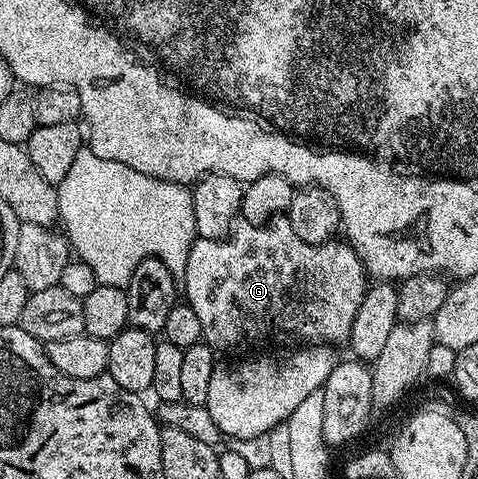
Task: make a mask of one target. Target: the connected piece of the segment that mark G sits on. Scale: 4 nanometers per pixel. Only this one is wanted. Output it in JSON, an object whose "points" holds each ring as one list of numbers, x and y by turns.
{"points":[[279,215,265,225,239,220,224,239,198,237,188,251,184,301,200,318,202,341,215,351,234,349,269,333,291,333,302,343,335,343,349,338,352,321,356,319,356,311,360,311,360,303,364,303,367,288,366,268,349,243,342,239,331,239,322,245,304,243,292,231,290,220]]}

